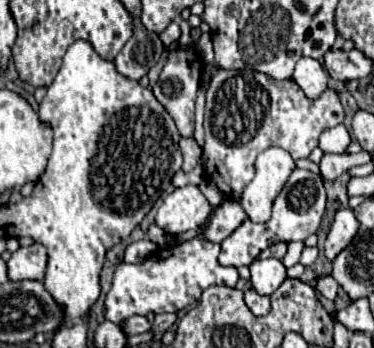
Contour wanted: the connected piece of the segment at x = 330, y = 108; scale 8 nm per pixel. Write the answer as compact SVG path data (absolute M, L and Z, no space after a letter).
M216 69L206 89L206 175L226 197L238 199L254 177L254 161L260 151L278 145L286 149L294 161L306 159L318 145L320 133L340 125L342 119L342 103L334 89L326 89L318 99L308 99L292 79L276 81L250 69Z

